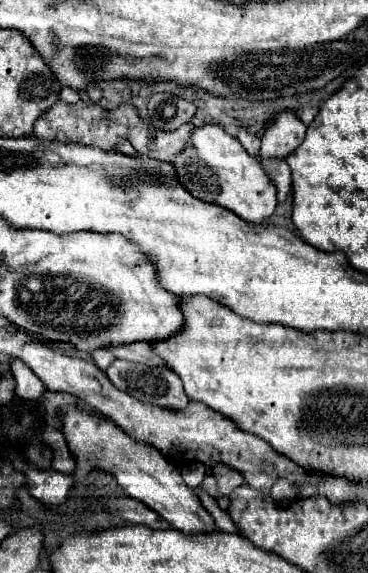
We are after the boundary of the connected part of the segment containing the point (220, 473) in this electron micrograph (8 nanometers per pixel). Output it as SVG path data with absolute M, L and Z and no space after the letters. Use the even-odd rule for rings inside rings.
M217 465L213 469L213 477L217 481L217 491L221 495L229 495L233 493L239 485L243 485L241 481L241 473L237 473L235 469L229 469L227 465Z

